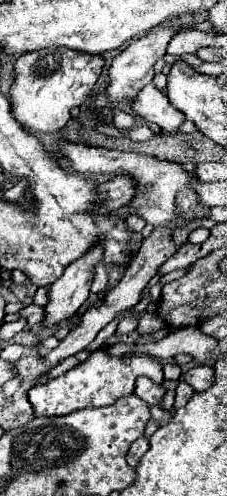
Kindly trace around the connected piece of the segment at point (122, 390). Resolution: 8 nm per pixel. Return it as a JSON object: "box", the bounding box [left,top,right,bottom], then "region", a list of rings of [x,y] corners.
{"box":[28,344,164,416],"region":[[[104,344],[90,352],[90,356],[76,368],[64,372],[62,376],[48,380],[46,384],[36,384],[28,392],[28,400],[36,416],[64,416],[80,408],[98,408],[114,404],[118,398],[134,392],[134,382],[138,376],[148,376],[156,384],[164,380],[162,364],[152,356],[110,356],[110,344]]]}

